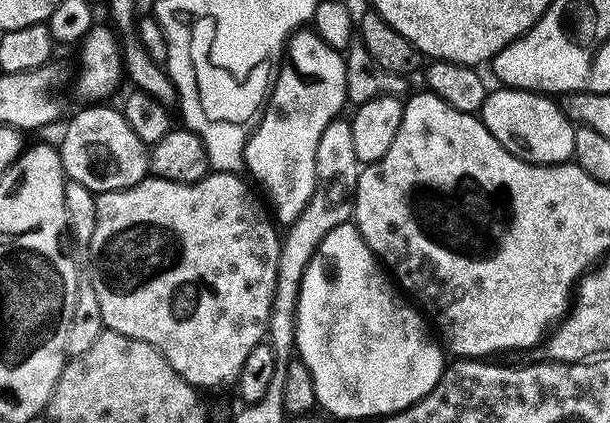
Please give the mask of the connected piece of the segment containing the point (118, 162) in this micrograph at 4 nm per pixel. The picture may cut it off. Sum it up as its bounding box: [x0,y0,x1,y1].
[59,105,149,196]

